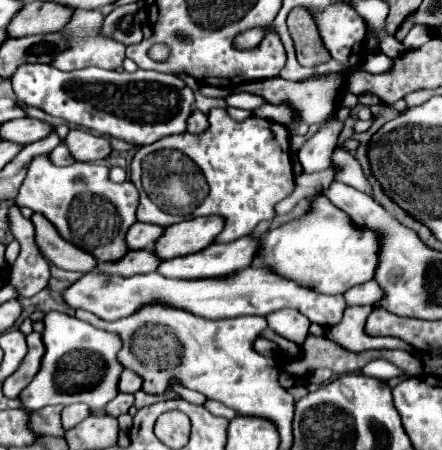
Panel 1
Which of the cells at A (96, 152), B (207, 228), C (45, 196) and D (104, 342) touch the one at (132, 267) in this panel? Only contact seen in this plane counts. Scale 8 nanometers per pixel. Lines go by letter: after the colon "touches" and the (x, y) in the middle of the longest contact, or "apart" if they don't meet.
A: apart
B: touches (156, 254)
C: touches (114, 261)
D: apart

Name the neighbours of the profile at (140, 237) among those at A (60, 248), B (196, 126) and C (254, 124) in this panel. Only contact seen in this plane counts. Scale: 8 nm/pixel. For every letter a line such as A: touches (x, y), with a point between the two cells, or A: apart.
A: apart
B: apart
C: touches (151, 223)

